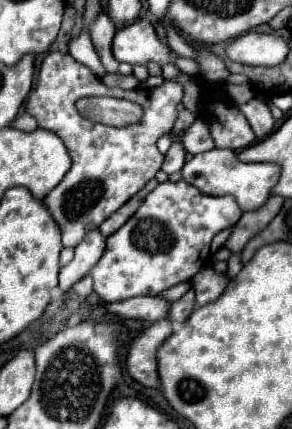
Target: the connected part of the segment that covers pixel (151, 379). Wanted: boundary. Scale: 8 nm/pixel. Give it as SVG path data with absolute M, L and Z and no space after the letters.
M160 319L130 339L126 369L134 381L142 383L144 387L158 385L156 349L158 345L162 345L162 339L166 339L170 333L172 333L170 321Z

